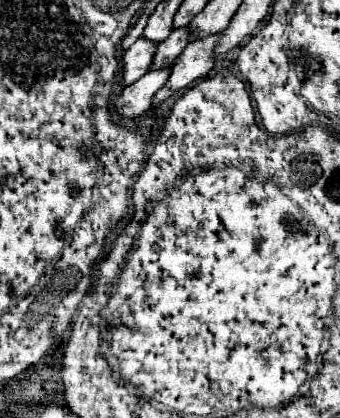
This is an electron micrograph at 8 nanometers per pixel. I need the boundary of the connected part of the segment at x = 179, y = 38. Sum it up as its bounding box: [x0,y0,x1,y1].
[150,28,190,70]

